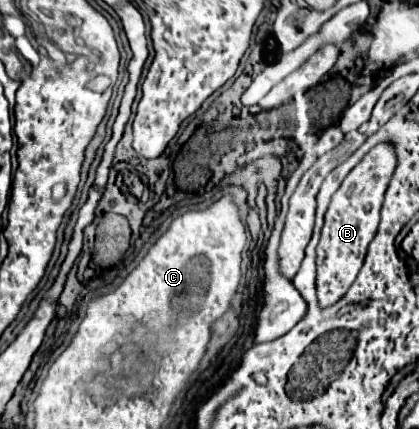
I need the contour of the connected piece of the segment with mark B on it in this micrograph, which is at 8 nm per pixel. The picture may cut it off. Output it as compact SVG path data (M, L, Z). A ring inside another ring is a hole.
M378 144L364 156L360 164L352 168L352 172L344 178L342 186L332 196L332 202L326 210L322 238L316 248L316 294L320 308L336 304L356 280L364 264L366 248L376 234L384 192L390 184L394 166L396 166L394 146Z

